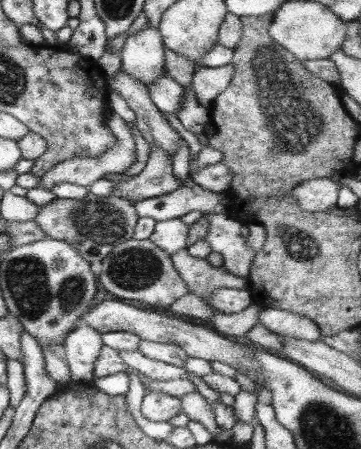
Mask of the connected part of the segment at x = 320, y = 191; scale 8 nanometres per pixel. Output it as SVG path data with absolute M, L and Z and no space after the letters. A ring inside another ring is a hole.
M330 177L306 180L290 190L298 205L309 212L325 212L336 206L338 192L341 188L338 182Z

